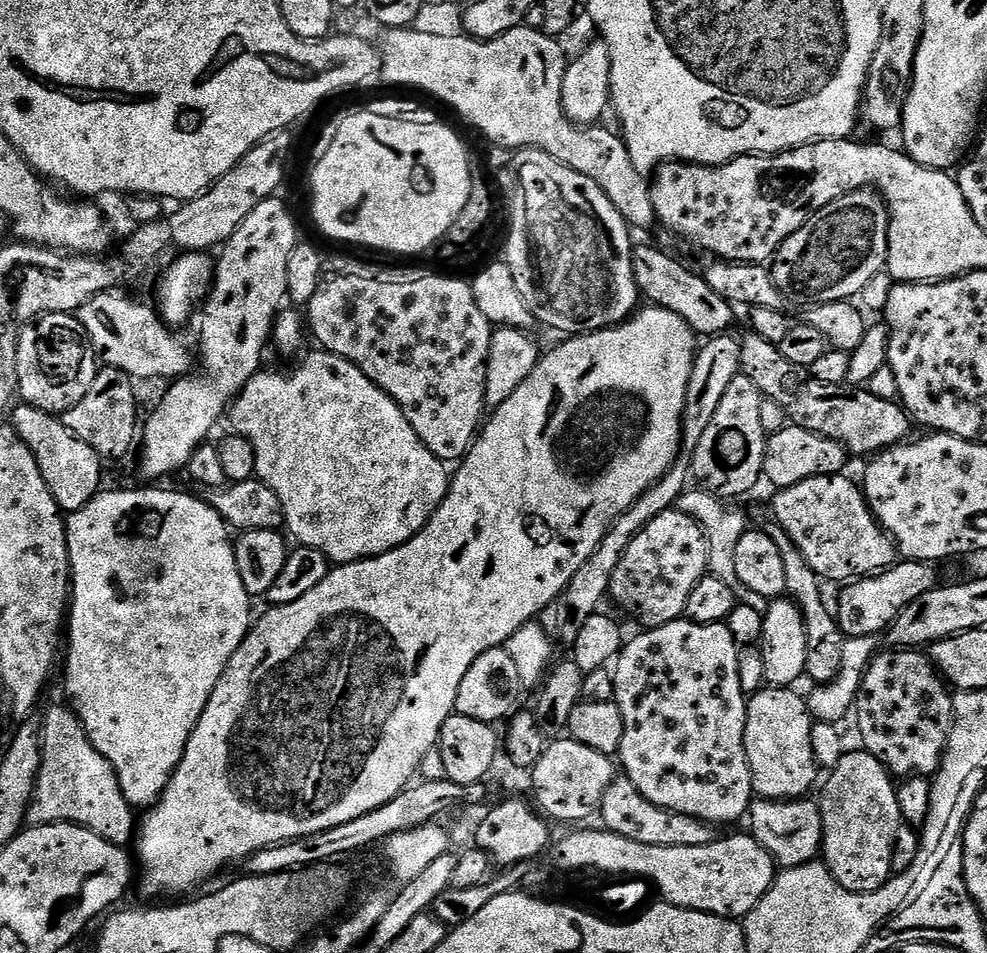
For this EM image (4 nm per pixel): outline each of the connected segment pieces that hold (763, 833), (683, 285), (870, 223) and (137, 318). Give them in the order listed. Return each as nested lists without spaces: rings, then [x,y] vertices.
[[[753,799],[748,808],[747,823],[752,823],[750,835],[772,855],[781,869],[797,868],[813,863],[824,846],[824,827],[820,805],[815,799],[766,800]]]
[[[637,247],[632,253],[632,265],[641,297],[649,305],[678,314],[678,318],[689,324],[697,337],[722,336],[731,329],[728,327],[732,324],[733,305],[728,304],[722,294],[714,294],[699,271],[691,272],[682,261],[675,260],[670,253],[660,248]]]
[[[871,187],[859,188],[834,202],[830,202],[822,210],[818,210],[802,226],[802,230],[794,230],[776,255],[770,261],[770,271],[774,278],[774,286],[783,294],[785,301],[792,300],[799,306],[813,304],[829,304],[839,300],[851,301],[859,297],[860,291],[879,272],[885,271],[888,263],[888,205],[884,197]]]
[[[113,290],[90,298],[80,307],[78,319],[93,352],[101,365],[122,370],[133,381],[152,380],[161,376],[164,382],[189,375],[194,368],[194,352],[187,348],[157,311],[127,296],[127,291]]]

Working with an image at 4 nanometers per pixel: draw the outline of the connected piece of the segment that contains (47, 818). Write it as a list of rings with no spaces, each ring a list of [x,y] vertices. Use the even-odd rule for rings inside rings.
[[[71,707],[52,708],[44,716],[42,724],[42,743],[40,745],[40,773],[36,779],[36,794],[32,797],[30,820],[38,824],[80,824],[89,828],[98,838],[106,838],[106,842],[128,846],[133,843],[134,833],[138,828],[137,817],[132,805],[126,802],[122,794],[122,786],[116,777],[114,766],[94,750],[86,730],[80,725],[80,719]]]

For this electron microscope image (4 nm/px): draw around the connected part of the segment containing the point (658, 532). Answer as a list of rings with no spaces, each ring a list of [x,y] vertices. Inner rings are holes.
[[[669,510],[658,514],[626,546],[608,590],[611,599],[616,599],[617,606],[629,612],[641,629],[661,628],[684,616],[690,590],[698,586],[709,568],[708,536],[702,526],[679,510]]]

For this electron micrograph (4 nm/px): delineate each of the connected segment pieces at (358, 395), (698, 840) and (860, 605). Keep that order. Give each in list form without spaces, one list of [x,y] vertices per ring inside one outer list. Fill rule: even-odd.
[[[315,350],[296,369],[293,370],[292,376],[287,376],[284,372],[267,372],[261,370],[257,372],[254,378],[246,387],[241,388],[239,396],[232,401],[230,405],[230,420],[232,416],[232,428],[237,437],[247,440],[248,445],[254,450],[256,459],[255,479],[261,480],[274,494],[278,494],[278,502],[282,502],[282,514],[284,515],[284,528],[287,535],[291,537],[297,545],[313,548],[318,550],[333,565],[353,564],[359,560],[369,560],[375,556],[386,554],[406,542],[410,538],[417,536],[428,524],[438,506],[448,496],[448,485],[450,483],[450,472],[447,472],[445,461],[439,460],[414,434],[414,426],[406,422],[406,414],[394,401],[386,395],[381,388],[358,366],[354,366],[346,358],[335,356],[333,352]]]
[[[623,774],[617,775],[610,782],[606,794],[598,809],[599,819],[604,819],[603,827],[622,838],[630,838],[634,842],[642,842],[646,846],[706,846],[714,838],[713,825],[704,823],[698,818],[683,816],[665,808],[654,806],[642,794],[638,794],[638,786],[630,782]]]
[[[918,560],[896,562],[879,574],[866,576],[849,583],[840,601],[834,604],[834,615],[845,637],[876,636],[883,633],[889,624],[893,624],[900,611],[910,602],[922,598],[930,590],[938,587],[936,572],[931,563]]]

